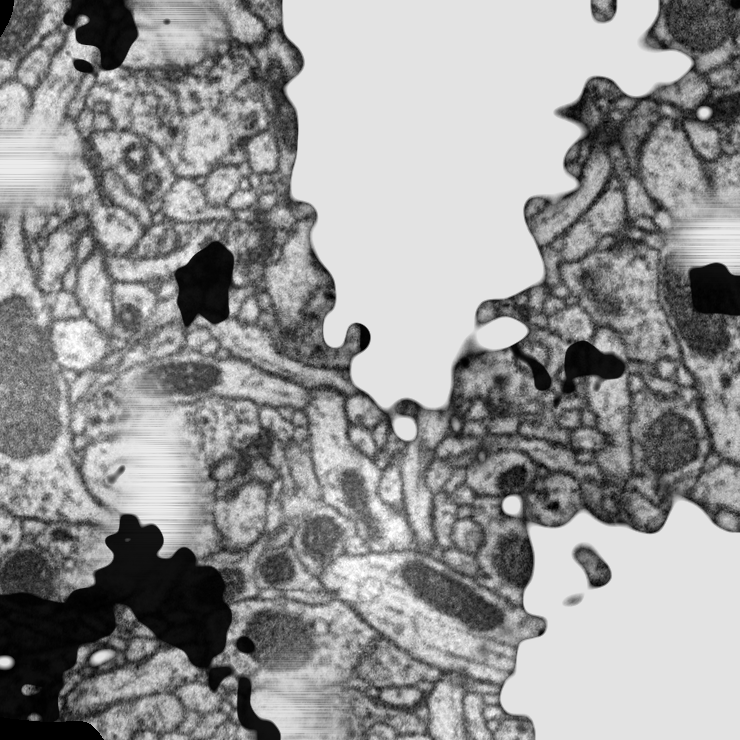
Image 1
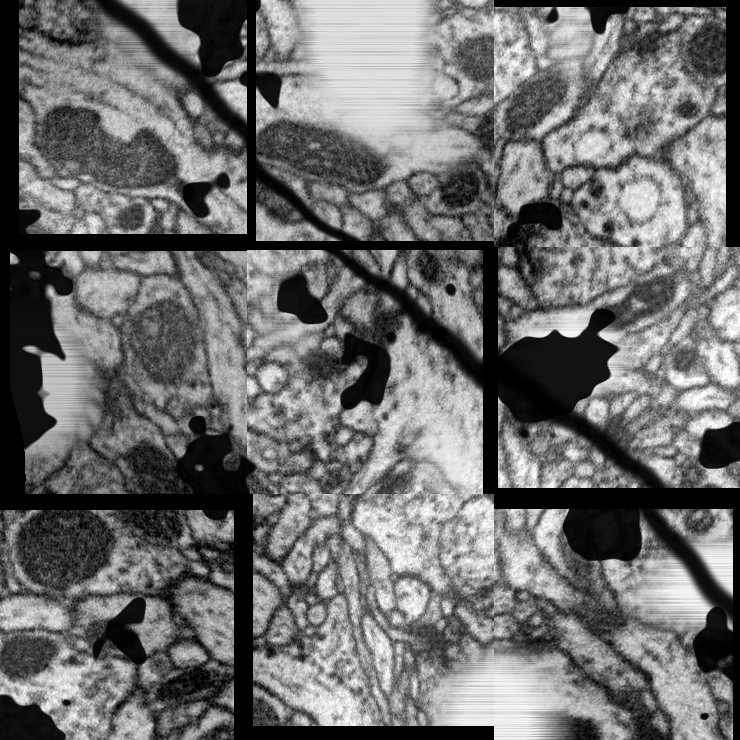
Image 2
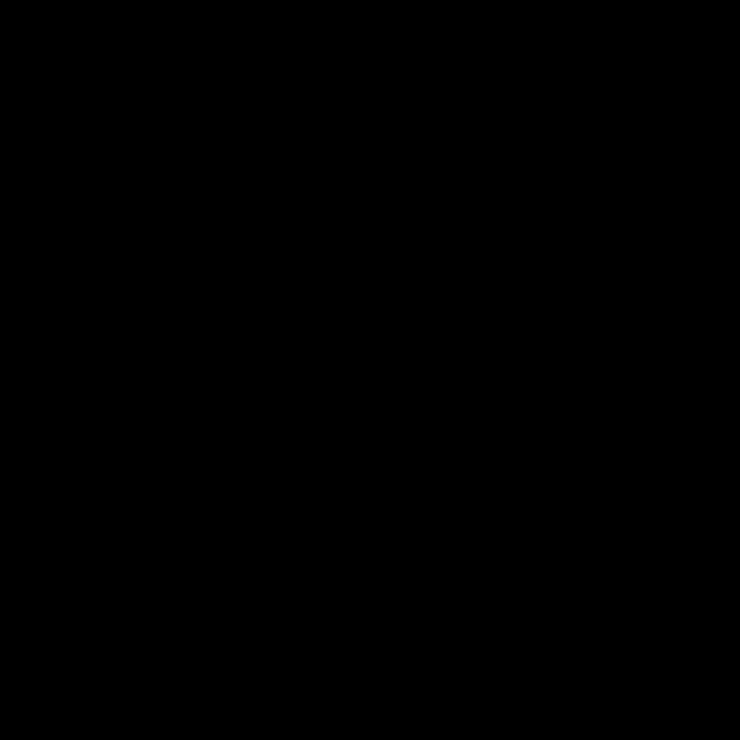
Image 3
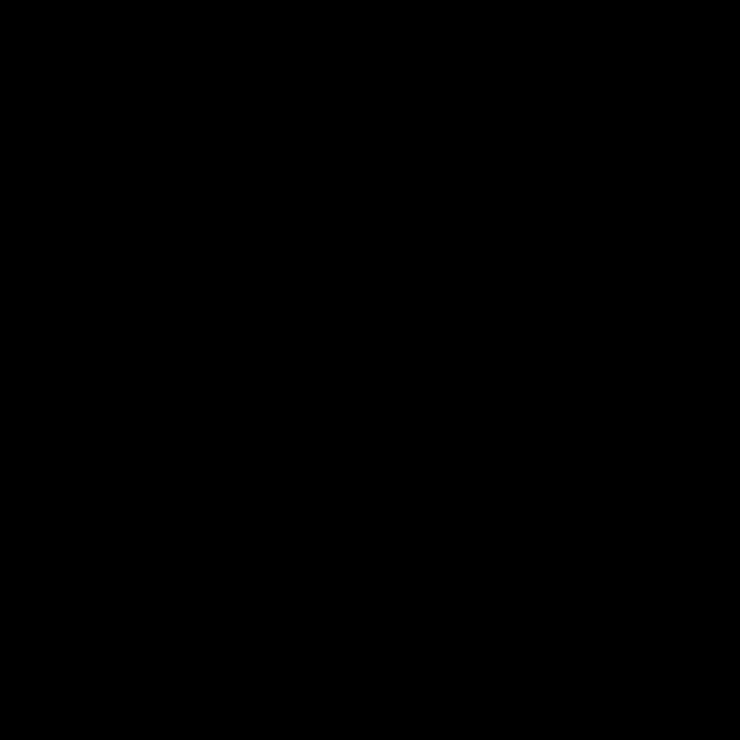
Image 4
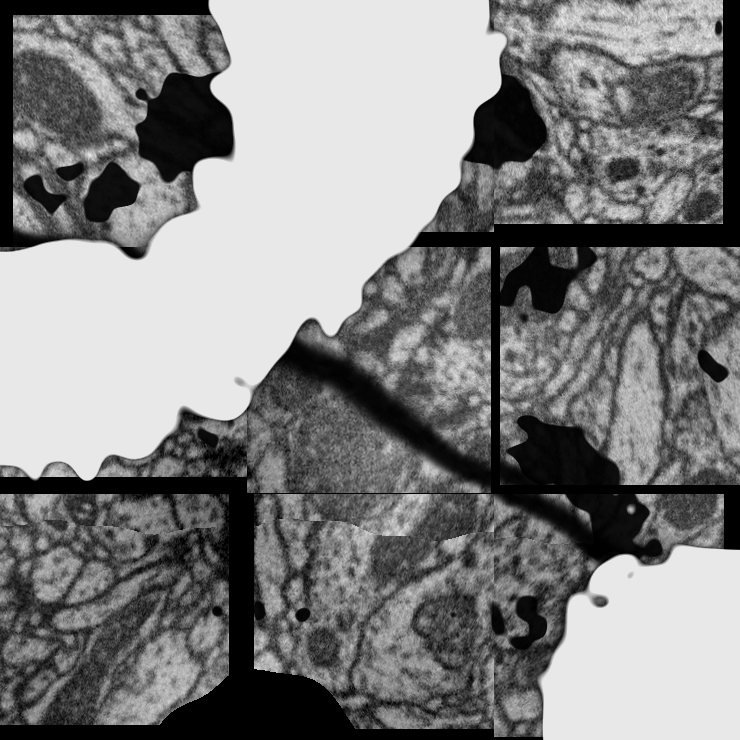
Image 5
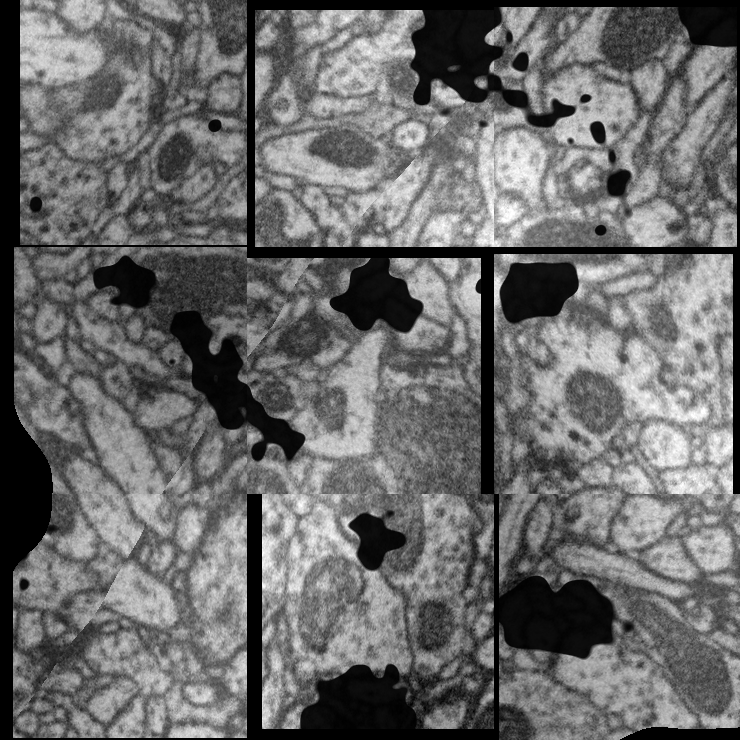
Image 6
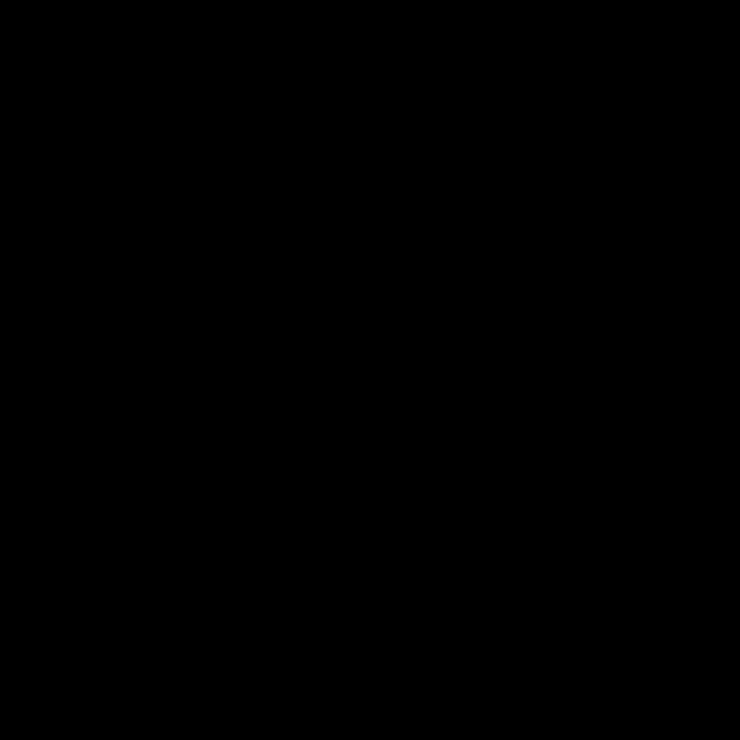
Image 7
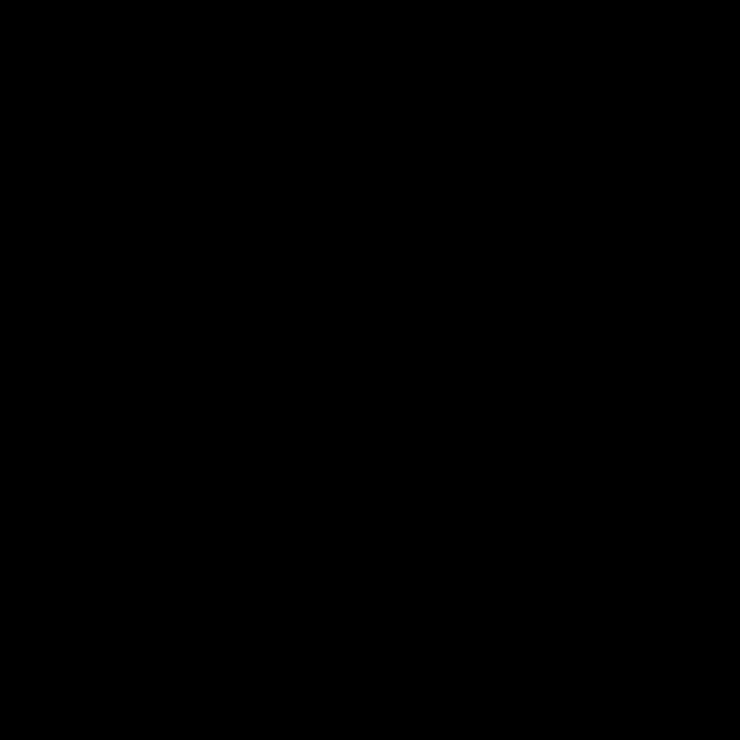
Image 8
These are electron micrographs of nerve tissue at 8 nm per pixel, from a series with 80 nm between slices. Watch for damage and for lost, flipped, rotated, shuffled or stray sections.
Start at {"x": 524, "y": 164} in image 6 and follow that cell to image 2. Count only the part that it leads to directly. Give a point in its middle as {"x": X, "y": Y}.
{"x": 523, "y": 179}

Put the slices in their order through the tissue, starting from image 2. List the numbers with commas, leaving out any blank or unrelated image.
2, 1, 5, 6

